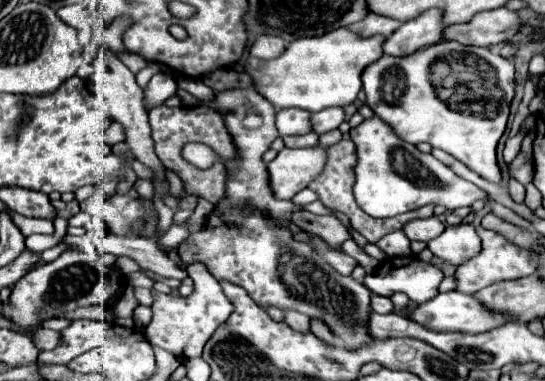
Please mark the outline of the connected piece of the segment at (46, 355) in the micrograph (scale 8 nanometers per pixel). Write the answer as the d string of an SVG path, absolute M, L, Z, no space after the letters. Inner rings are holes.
M75 320L69 328L63 330L63 344L53 352L41 352L39 364L67 364L75 356L103 346L107 336L107 324L97 320Z

